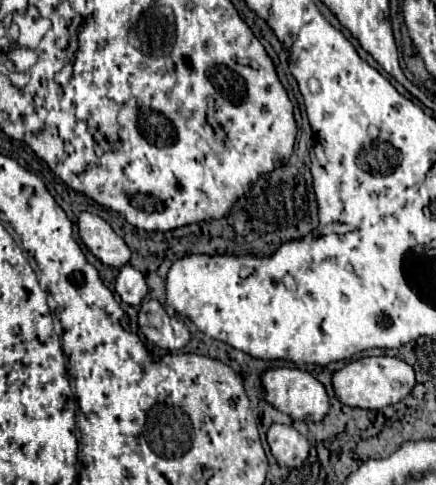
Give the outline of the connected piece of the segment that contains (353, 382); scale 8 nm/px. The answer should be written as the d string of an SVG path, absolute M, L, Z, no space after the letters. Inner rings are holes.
M392 356L352 360L344 368L332 374L332 386L334 386L336 398L346 406L366 408L366 410L378 410L378 408L400 402L402 398L410 394L414 384L416 384L414 370L400 358L392 358Z

